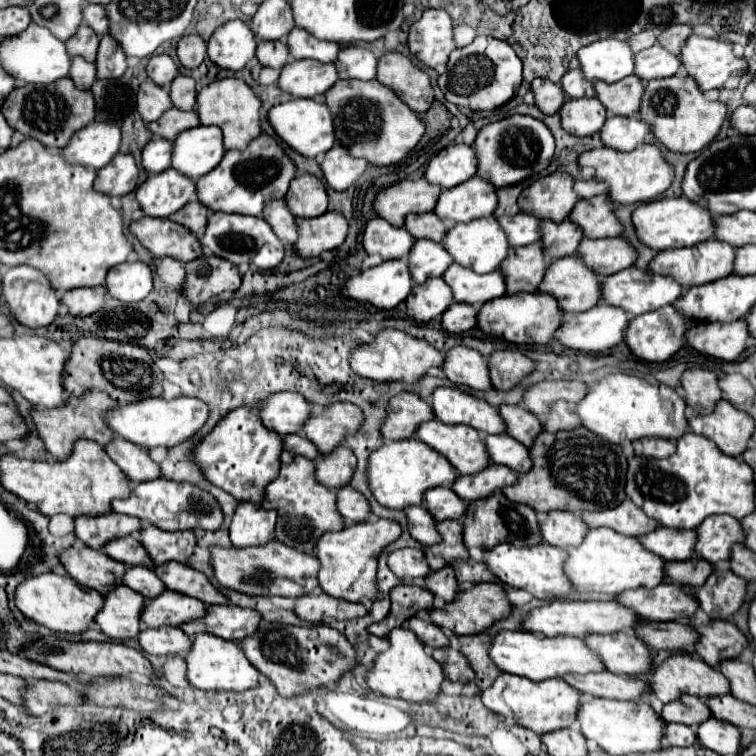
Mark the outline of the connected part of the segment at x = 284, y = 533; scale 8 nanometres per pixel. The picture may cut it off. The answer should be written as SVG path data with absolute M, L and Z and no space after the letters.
M295 456L291 464L281 466L279 476L265 488L261 506L275 508L279 512L275 526L277 540L301 548L301 552L313 554L317 536L321 536L321 532L343 528L343 520L333 508L333 490L327 490L313 480L313 460L307 460L303 456Z

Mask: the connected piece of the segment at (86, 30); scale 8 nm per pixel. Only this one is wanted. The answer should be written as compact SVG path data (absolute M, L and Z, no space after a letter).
M81 24L77 36L69 38L65 44L67 44L71 56L83 56L83 58L89 60L89 62L93 62L93 60L97 58L99 36L97 36L87 24Z

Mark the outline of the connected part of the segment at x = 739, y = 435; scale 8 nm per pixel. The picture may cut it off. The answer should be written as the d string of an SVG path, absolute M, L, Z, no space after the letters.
M719 400L715 410L705 416L687 418L689 428L717 444L727 456L739 456L755 430L753 418L747 412L737 410L727 400Z

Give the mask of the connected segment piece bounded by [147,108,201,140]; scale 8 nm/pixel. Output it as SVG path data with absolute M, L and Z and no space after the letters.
M171 108L169 112L165 112L165 116L161 116L161 120L147 124L147 128L153 130L155 136L175 140L183 130L195 128L199 124L201 124L199 114L195 110L185 112L185 110L179 110L179 108Z

